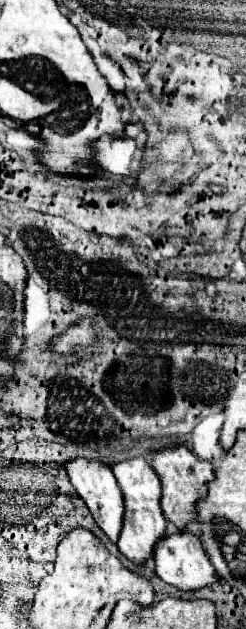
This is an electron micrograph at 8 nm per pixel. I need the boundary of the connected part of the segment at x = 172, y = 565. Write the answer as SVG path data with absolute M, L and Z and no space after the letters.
M191 532L169 534L161 542L157 542L157 546L155 546L155 572L163 582L175 586L181 592L195 592L195 590L211 586L219 580L213 564L209 562L209 558L201 546L201 540L195 538Z

